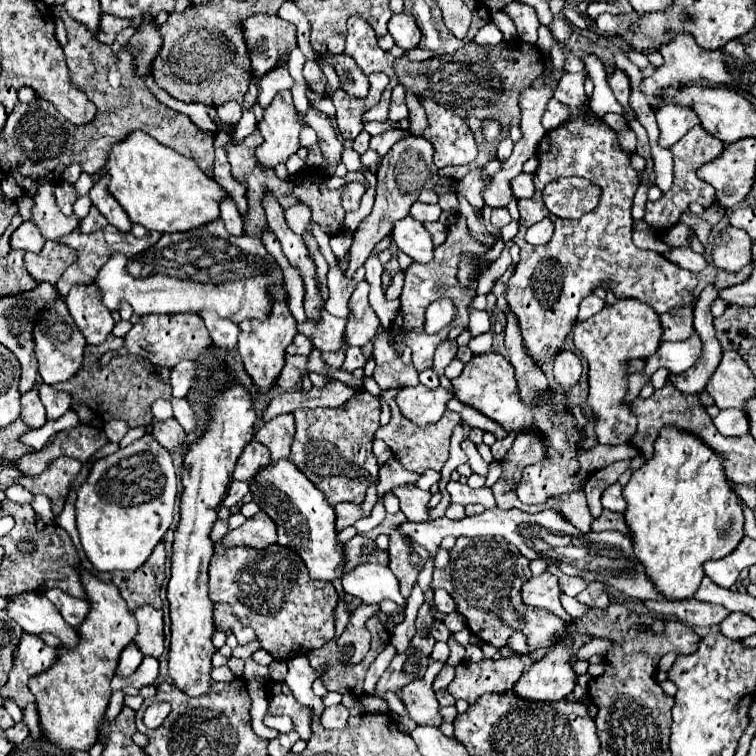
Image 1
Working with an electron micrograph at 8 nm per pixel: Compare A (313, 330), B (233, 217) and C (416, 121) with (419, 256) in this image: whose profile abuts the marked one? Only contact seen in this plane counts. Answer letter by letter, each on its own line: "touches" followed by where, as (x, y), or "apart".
A: apart
B: apart
C: apart

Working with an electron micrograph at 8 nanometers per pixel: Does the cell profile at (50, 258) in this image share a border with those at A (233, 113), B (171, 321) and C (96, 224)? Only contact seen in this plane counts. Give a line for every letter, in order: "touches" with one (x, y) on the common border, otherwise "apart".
A: apart
B: apart
C: apart

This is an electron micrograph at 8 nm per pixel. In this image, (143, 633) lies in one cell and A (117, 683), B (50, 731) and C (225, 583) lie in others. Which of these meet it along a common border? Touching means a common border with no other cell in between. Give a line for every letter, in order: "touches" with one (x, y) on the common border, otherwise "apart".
A: touches (152, 656)
B: touches (137, 625)
C: apart

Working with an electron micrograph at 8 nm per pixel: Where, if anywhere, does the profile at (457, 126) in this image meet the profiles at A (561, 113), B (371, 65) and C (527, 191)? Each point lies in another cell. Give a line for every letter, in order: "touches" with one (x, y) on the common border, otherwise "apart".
A: apart
B: apart
C: apart

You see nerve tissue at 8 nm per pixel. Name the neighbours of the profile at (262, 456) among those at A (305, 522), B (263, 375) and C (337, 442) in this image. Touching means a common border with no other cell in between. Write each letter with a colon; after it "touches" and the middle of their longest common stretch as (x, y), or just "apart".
A: touches (259, 470)
B: apart
C: apart

